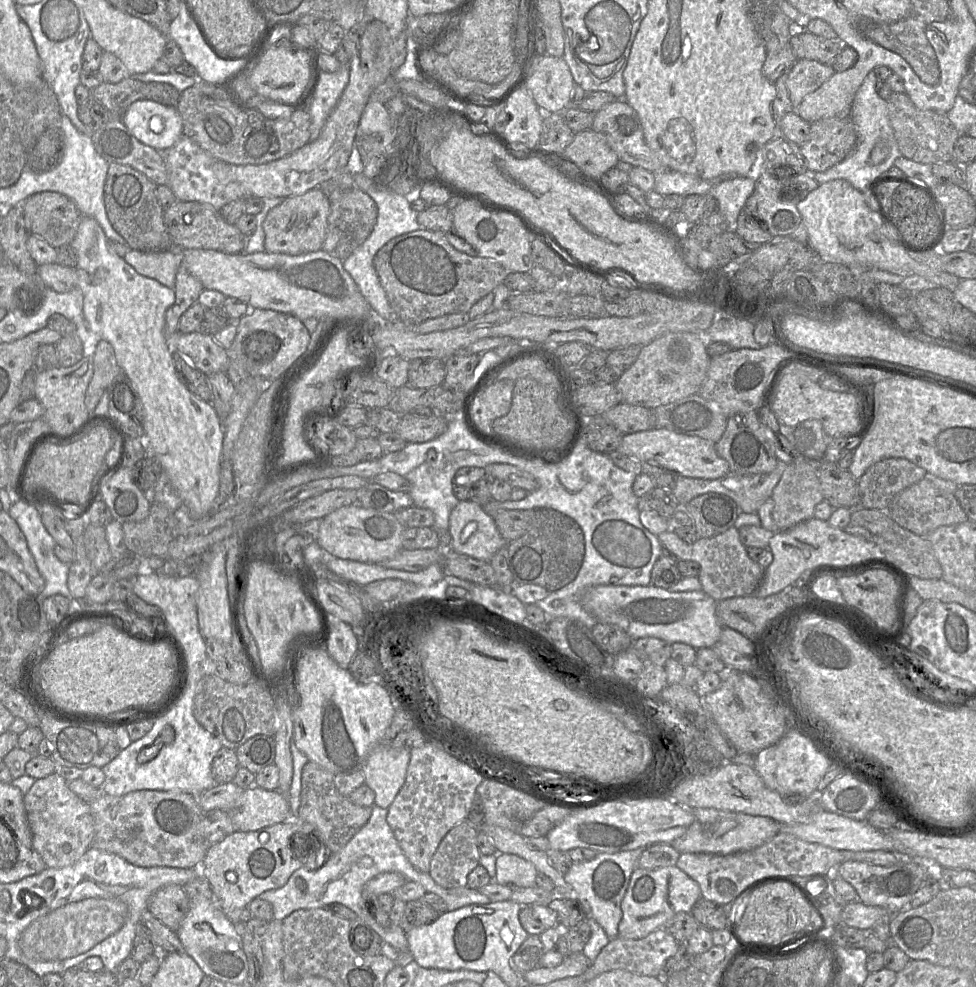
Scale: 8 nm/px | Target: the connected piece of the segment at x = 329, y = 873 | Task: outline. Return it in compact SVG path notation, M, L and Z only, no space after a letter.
M375 805L371 808L369 820L339 852L331 853L321 867L310 870L305 865L302 865L292 873L284 886L265 891L258 897L271 904L274 919L280 921L296 910L323 908L332 903L343 904L354 911L359 919L367 923L384 942L391 945L398 952L396 964L404 968L414 961L408 949L405 931L397 924L392 924L389 928L380 926L369 916L366 916L361 908L363 887L371 878L385 872L399 873L407 881L421 884L427 893L440 896L446 903L447 911L454 911L473 904L484 905L491 902L491 900L476 889L468 887L444 888L437 884L428 873L419 871L405 856L388 825L386 819L387 808Z

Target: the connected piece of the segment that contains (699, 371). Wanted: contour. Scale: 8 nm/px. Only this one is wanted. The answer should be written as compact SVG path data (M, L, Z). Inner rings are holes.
M664 334L642 345L636 361L619 376L615 385L621 402L654 409L698 393L705 380L710 360L703 334Z

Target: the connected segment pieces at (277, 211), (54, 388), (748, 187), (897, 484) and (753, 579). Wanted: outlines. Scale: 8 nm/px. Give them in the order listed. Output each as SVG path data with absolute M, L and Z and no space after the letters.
M312 189L305 194L285 198L268 212L264 220L265 251L299 255L321 250L326 237L329 213L329 200L321 189Z
M83 357L70 367L58 366L48 370L37 370L35 398L45 409L44 420L50 427L47 434L71 438L80 431L89 418L85 398L93 373L93 359L88 357Z
M755 175L728 177L712 183L707 194L718 200L720 211L726 217L730 231L736 230L738 217L754 189Z
M886 458L871 465L858 479L860 505L886 510L900 491L922 480L926 471L904 458Z
M736 527L710 538L698 538L693 543L683 541L672 530L666 530L657 537L671 554L699 564L700 573L697 578L701 582L702 590L716 601L752 595L764 577L765 569L749 557Z

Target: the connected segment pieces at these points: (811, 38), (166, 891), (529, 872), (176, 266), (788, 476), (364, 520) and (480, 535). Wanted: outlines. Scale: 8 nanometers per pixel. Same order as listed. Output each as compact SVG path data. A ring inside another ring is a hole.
M805 31L790 39L790 46L797 59L815 60L832 65L836 56L846 46L837 39L826 39Z
M168 885L156 891L148 900L147 910L172 931L176 931L188 910L189 897L183 887Z
M499 853L496 857L496 876L494 881L501 885L515 887L537 886L538 872L533 864L523 858L507 853Z
M131 249L125 254L124 260L140 275L154 279L175 291L176 274L182 265L179 250L142 252Z
M803 455L786 464L771 498L774 501L773 519L778 531L789 529L814 516L815 507L824 500L816 468Z
M344 506L322 518L317 542L329 554L363 563L378 563L402 549L405 528L394 513L377 511L362 506Z
M460 501L450 512L449 534L452 550L489 561L506 546L491 514L473 501Z

